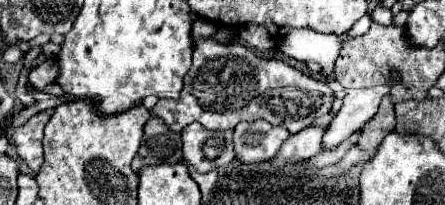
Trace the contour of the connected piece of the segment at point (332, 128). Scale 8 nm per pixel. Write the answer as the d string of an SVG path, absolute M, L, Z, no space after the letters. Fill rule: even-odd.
M389 85L369 87L369 89L347 89L339 113L329 123L323 135L323 149L333 151L349 139L357 129L361 129L379 109L381 97L389 93Z

